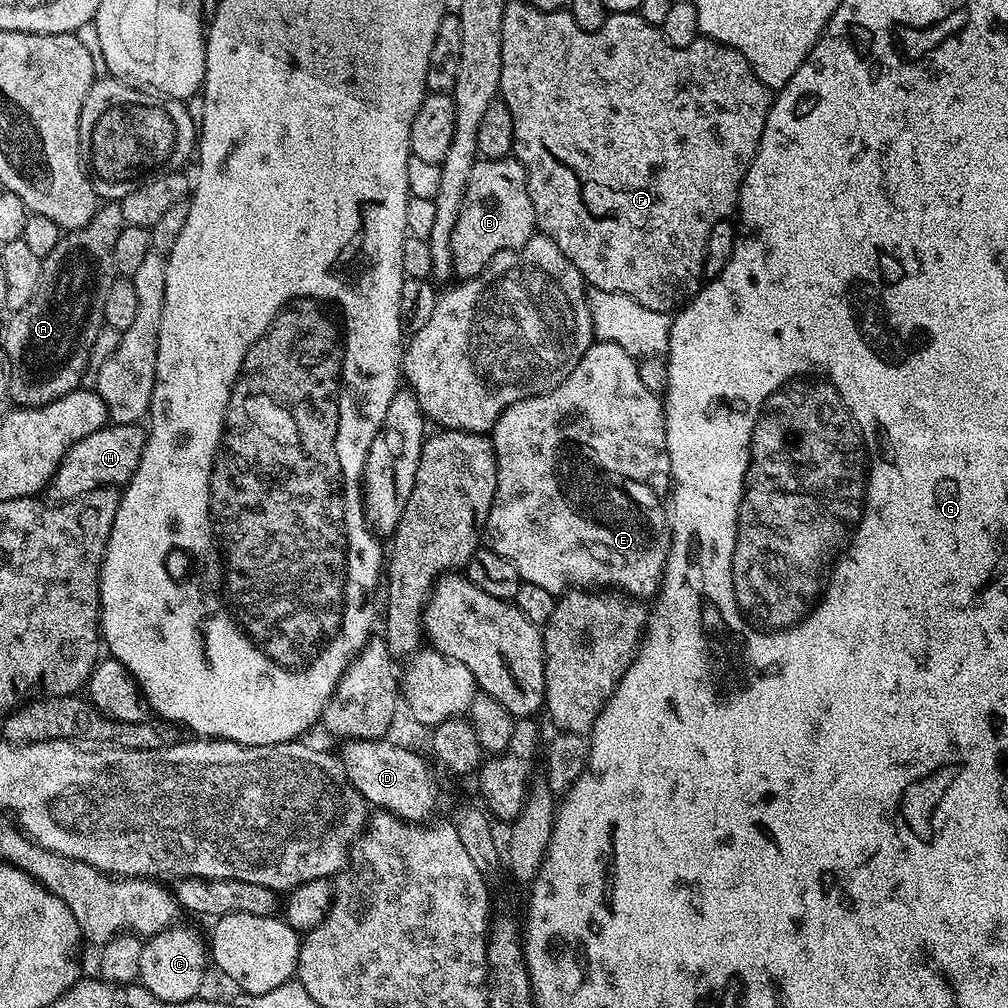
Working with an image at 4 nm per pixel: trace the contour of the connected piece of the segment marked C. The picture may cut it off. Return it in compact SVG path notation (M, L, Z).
M180 927L163 928L157 936L147 937L142 943L139 983L150 990L154 998L170 1006L178 1006L183 1000L194 1000L201 995L204 967L210 964L205 937L203 940L194 929Z

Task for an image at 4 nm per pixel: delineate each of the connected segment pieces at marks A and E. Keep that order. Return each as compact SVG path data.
M104 202L97 207L94 218L90 218L90 222L81 228L73 228L65 231L60 237L58 246L54 246L54 250L50 250L50 254L42 257L40 262L40 277L38 278L38 286L34 298L30 302L26 302L26 306L22 306L22 310L11 313L7 318L8 325L4 328L4 356L7 361L8 377L10 378L10 394L12 395L13 405L21 408L40 408L43 404L54 402L58 398L62 398L66 394L70 394L75 388L81 387L84 371L90 368L90 357L92 355L92 347L98 338L101 328L105 327L104 322L104 303L106 302L106 290L110 290L112 283L118 279L116 263L114 262L114 242L118 242L118 234L120 229L125 227L122 218L122 210L119 203Z
M605 340L593 342L586 354L582 354L582 362L578 362L578 366L574 366L574 370L570 370L567 378L554 386L554 390L531 396L522 402L514 402L514 406L501 414L492 429L490 435L492 445L496 447L498 486L488 515L486 544L515 566L523 583L542 586L542 590L550 590L553 594L563 594L569 590L619 590L633 598L652 598L660 591L668 547L672 544L668 505L672 471L666 446L666 422L661 397L657 393L655 396L648 389L636 364L639 364L637 357L626 354L622 346L614 346L614 342Z

